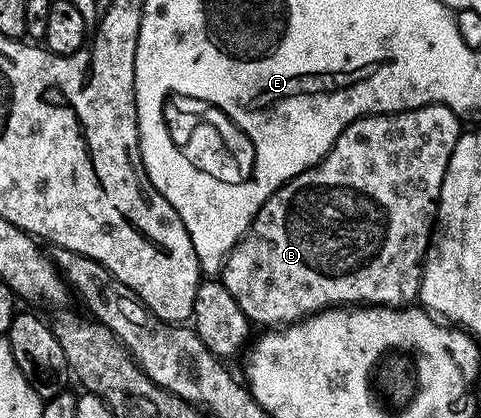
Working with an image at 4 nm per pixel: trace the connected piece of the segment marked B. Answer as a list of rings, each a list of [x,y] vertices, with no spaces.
[[[426,104],[423,108],[411,108],[408,112],[396,112],[394,114],[384,114],[382,116],[362,116],[360,120],[354,120],[349,126],[345,126],[343,133],[337,138],[337,142],[327,151],[326,156],[314,164],[313,167],[305,169],[301,174],[297,174],[289,182],[285,182],[279,187],[268,200],[263,203],[261,210],[255,215],[255,221],[247,228],[247,233],[242,240],[235,245],[235,249],[227,256],[226,265],[221,273],[223,285],[229,290],[229,294],[233,294],[233,298],[237,302],[237,306],[241,306],[241,310],[247,316],[248,321],[252,325],[267,324],[263,326],[286,326],[294,324],[303,319],[304,316],[314,316],[317,312],[322,312],[324,308],[332,306],[407,306],[412,303],[419,295],[419,287],[421,286],[421,278],[423,277],[423,257],[427,255],[427,249],[431,242],[431,234],[435,227],[435,221],[439,214],[439,195],[441,194],[441,182],[445,178],[445,170],[449,166],[449,158],[453,154],[453,150],[457,146],[461,135],[460,117],[456,116],[453,110],[449,110],[443,104]]]

